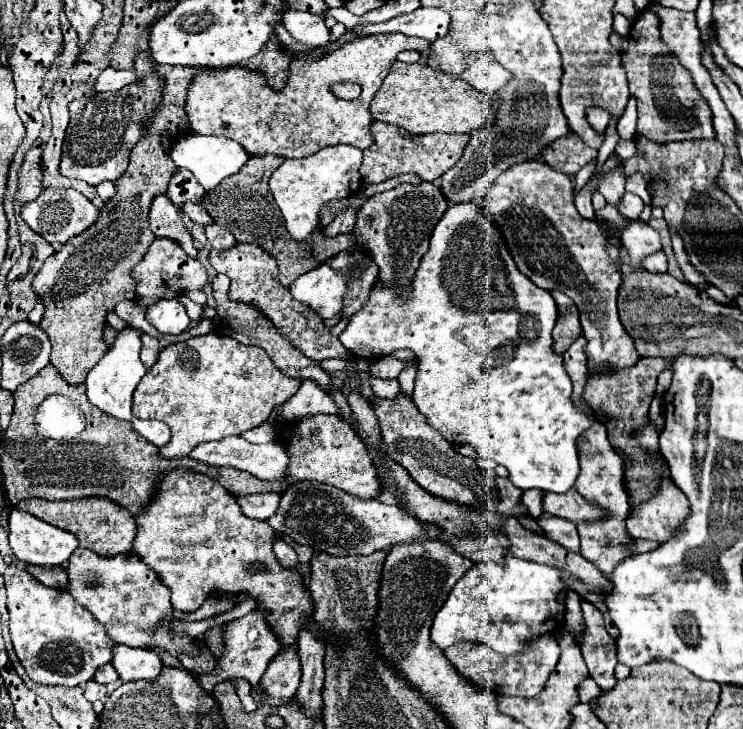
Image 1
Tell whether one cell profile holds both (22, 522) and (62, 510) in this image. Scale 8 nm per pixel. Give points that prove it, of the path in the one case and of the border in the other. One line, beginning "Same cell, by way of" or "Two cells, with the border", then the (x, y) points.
Two cells, with the border (16, 507), (32, 513), (38, 519), (42, 519), (42, 521), (54, 527), (69, 531), (73, 536), (76, 536), (79, 546)

